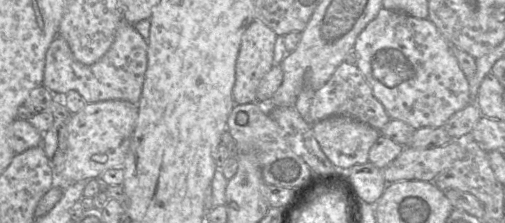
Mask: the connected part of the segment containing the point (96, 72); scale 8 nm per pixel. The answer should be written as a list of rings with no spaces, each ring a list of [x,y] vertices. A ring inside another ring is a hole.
[[[122,20],[119,24],[114,41],[105,55],[93,65],[78,62],[66,42],[57,35],[46,52],[43,86],[53,96],[63,97],[69,91],[77,91],[86,103],[104,100],[124,100],[137,104],[140,100],[145,72],[147,69],[147,41],[135,30],[132,24]]]

